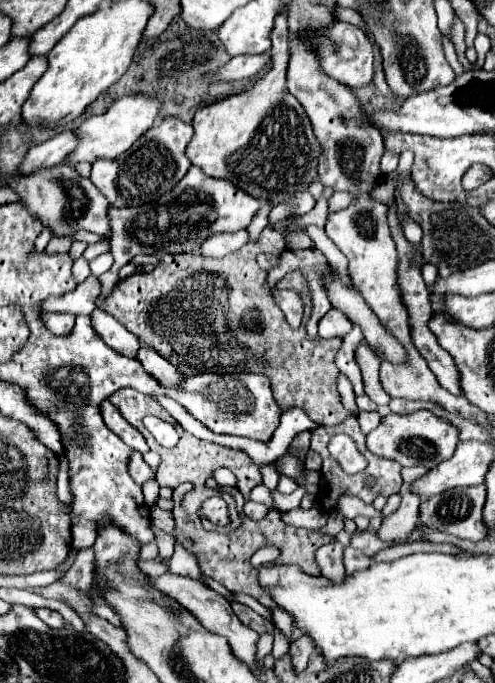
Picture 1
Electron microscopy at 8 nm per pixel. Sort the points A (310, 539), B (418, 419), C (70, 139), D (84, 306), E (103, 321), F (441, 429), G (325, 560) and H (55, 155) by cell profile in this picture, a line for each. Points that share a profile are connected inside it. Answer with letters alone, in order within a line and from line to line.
A
B F
C H
D
E
G

